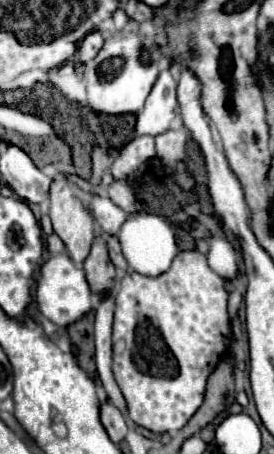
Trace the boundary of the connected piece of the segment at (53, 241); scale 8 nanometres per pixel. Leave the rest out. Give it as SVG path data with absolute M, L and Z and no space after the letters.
M53 233L53 235L49 235L49 237L45 237L45 247L47 247L47 251L51 253L51 255L59 255L59 253L63 253L65 251L65 247L63 247L63 241Z

